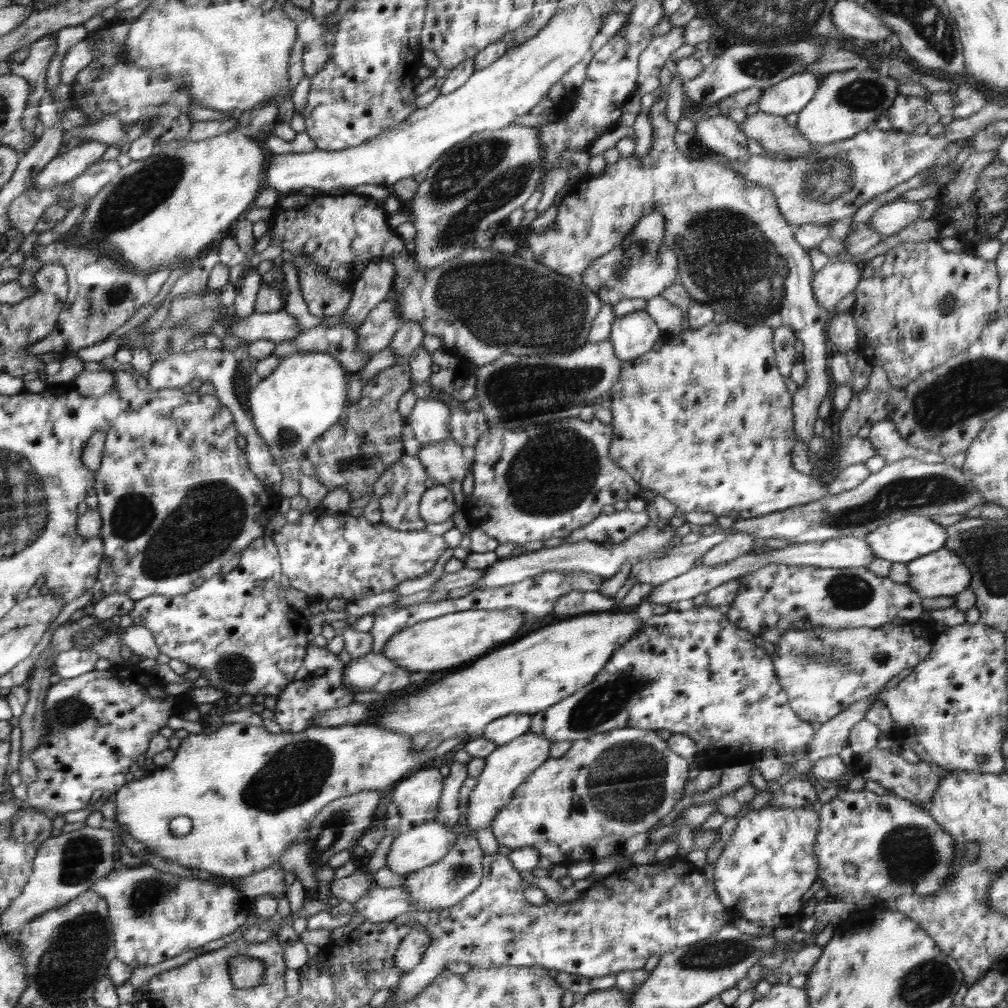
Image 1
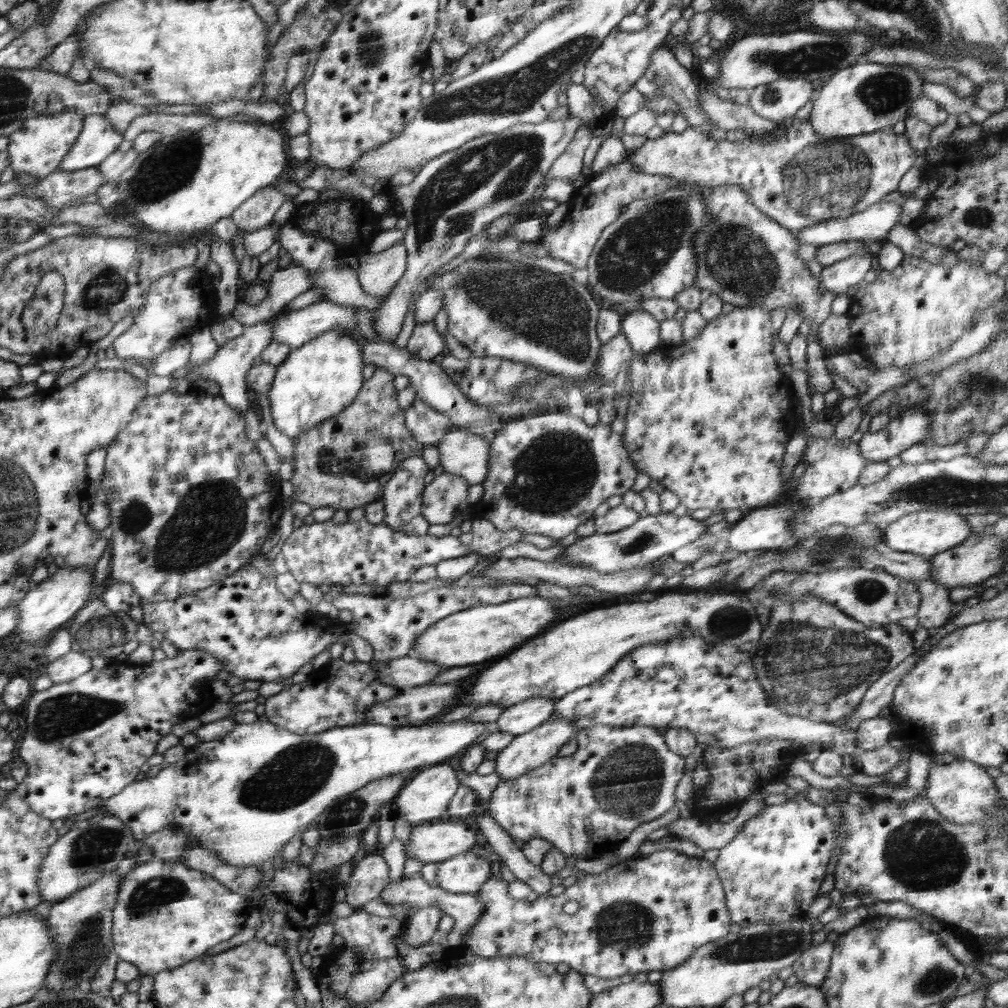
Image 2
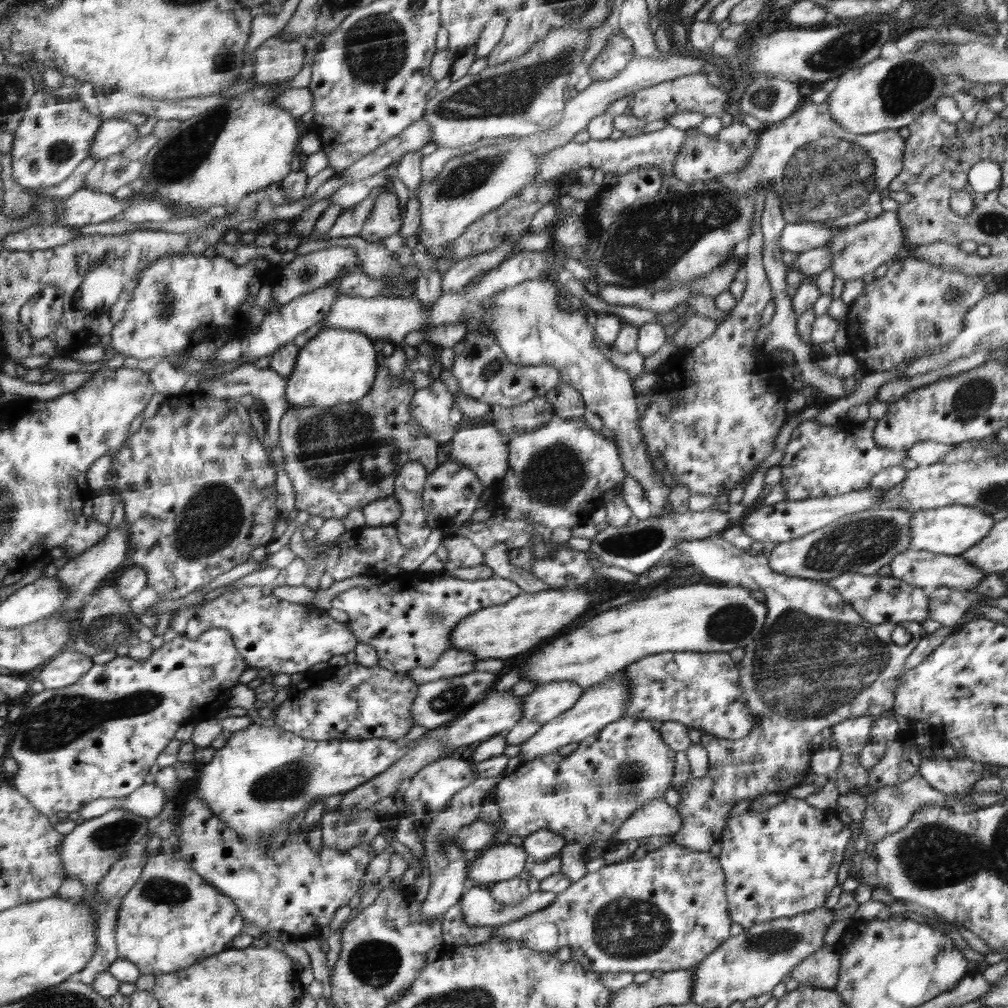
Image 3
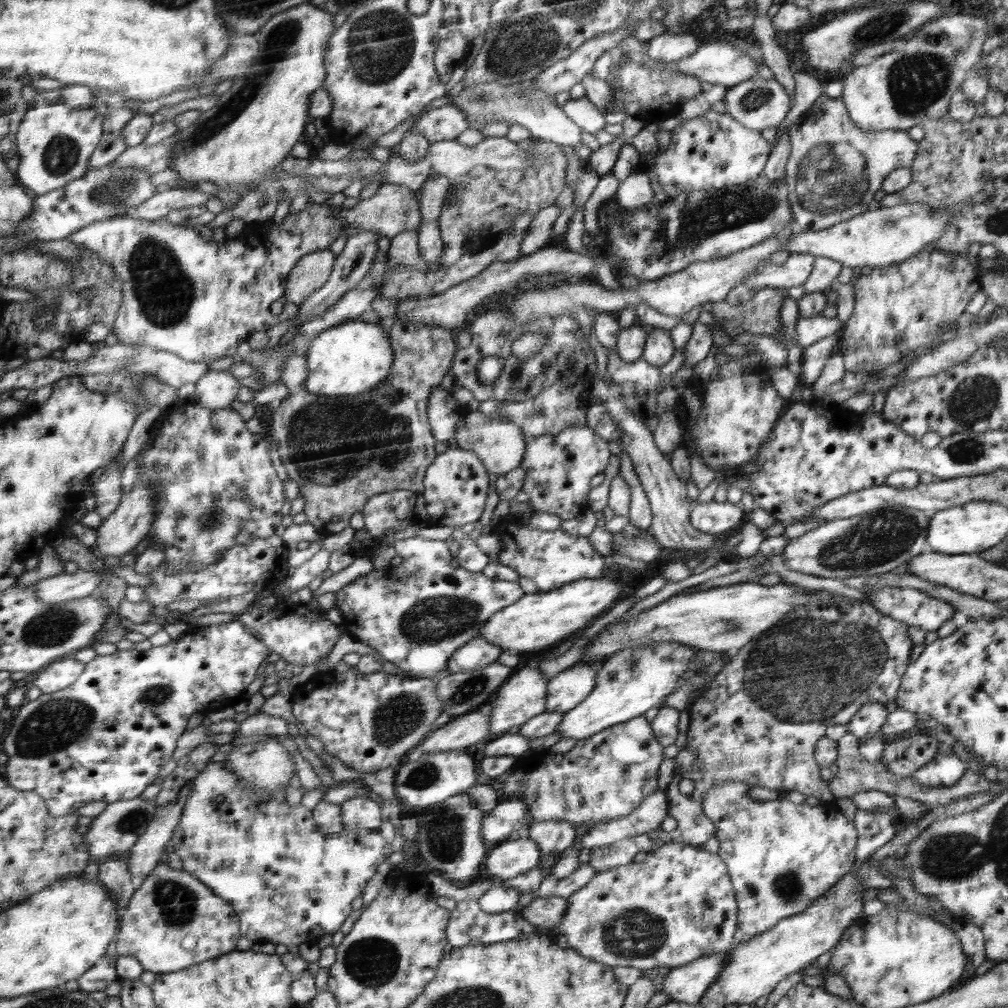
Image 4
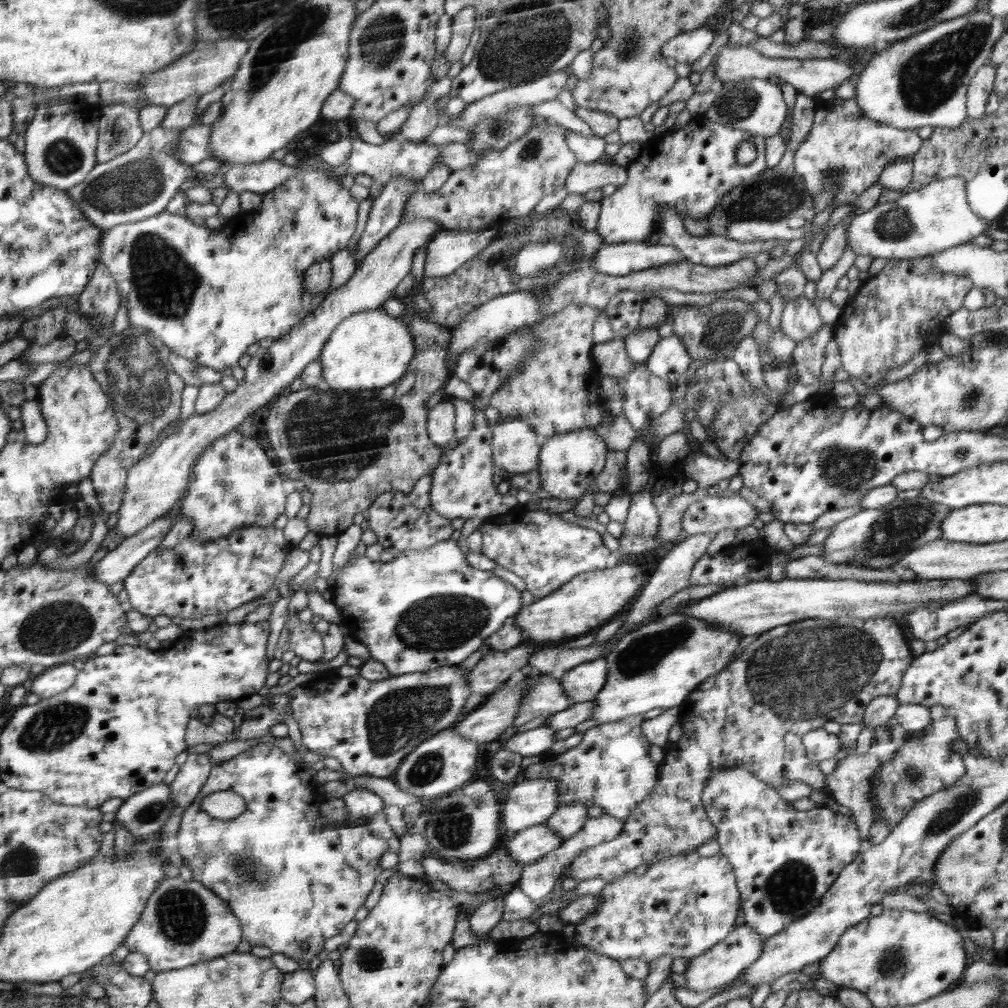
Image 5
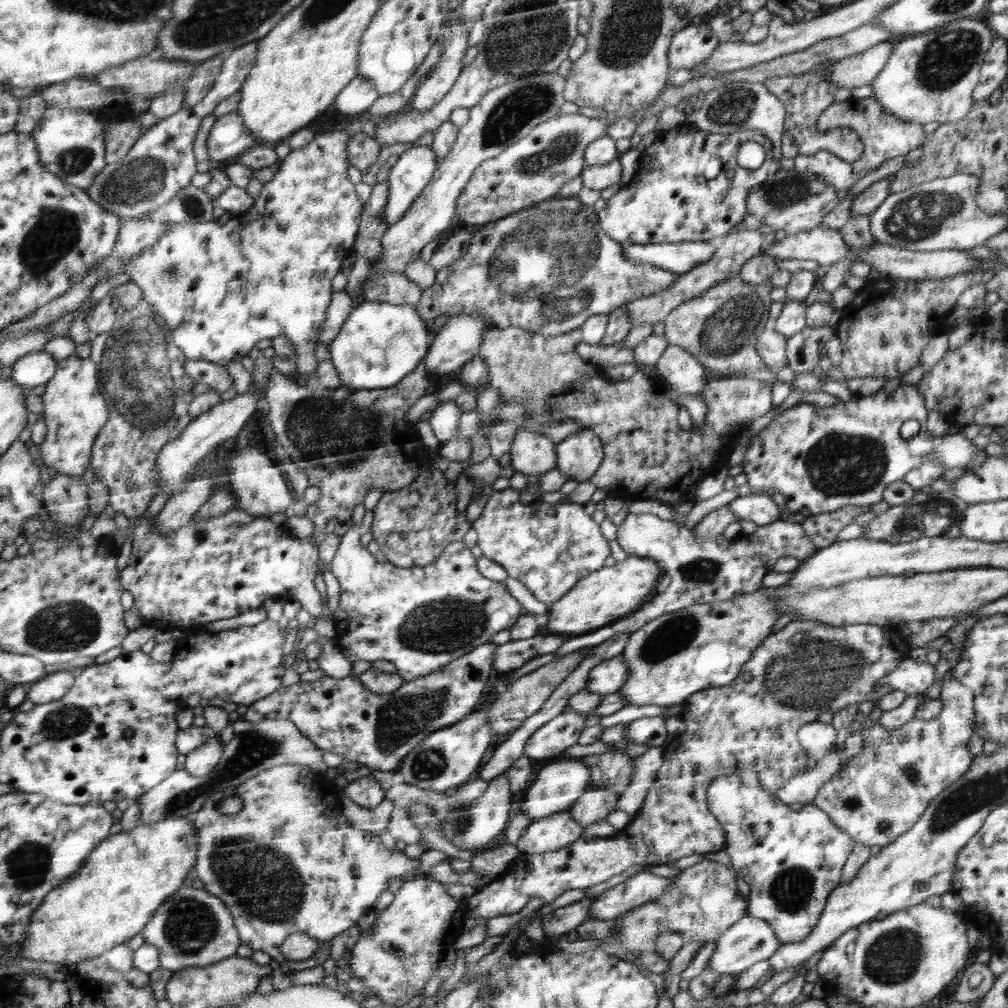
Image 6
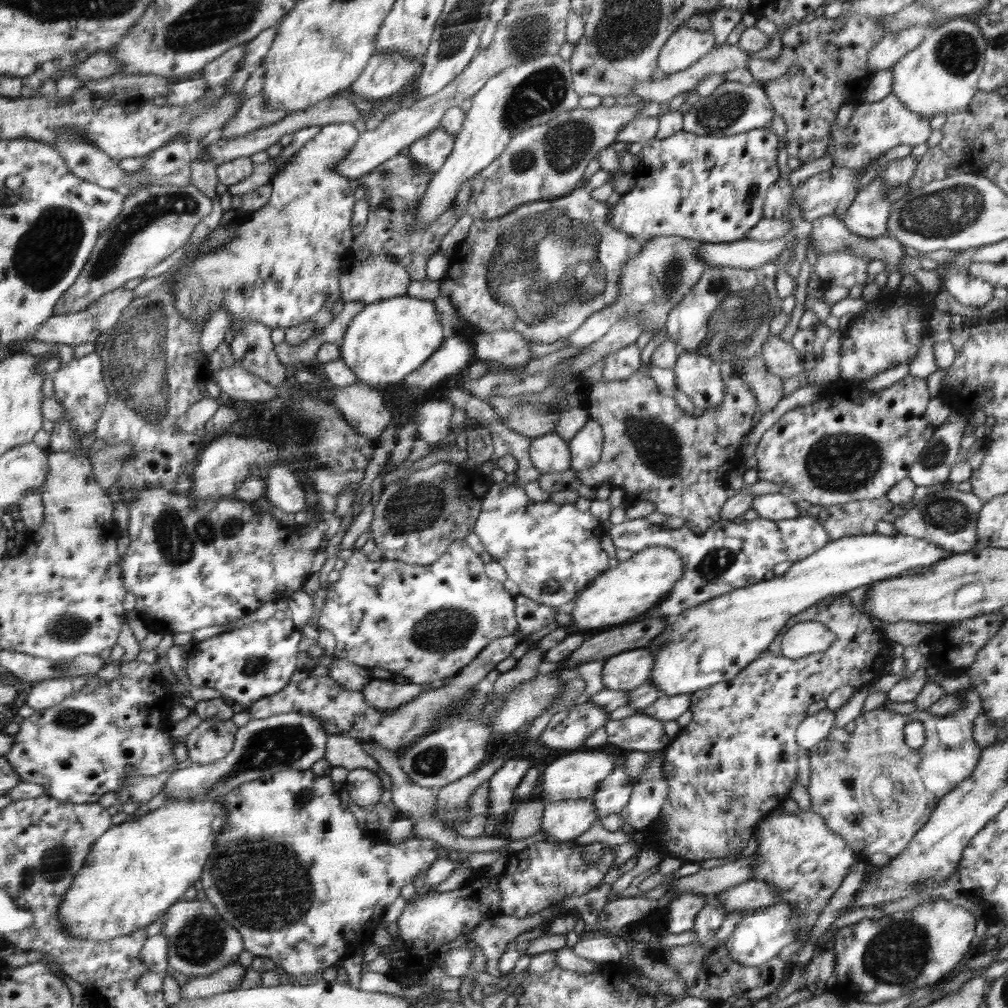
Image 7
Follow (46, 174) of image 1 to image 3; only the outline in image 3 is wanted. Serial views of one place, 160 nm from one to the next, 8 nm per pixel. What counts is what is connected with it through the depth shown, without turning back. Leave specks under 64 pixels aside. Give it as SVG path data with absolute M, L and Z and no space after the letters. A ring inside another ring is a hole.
M120 119L105 120L94 135L87 156L96 161L121 153L138 138L135 124Z

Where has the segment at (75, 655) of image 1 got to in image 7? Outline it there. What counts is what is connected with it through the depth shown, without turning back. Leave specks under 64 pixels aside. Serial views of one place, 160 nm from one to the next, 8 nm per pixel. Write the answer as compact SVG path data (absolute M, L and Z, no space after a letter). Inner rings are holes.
M70 677L39 682L32 687L26 698L26 705L32 709L44 710L66 700L66 696L72 691Z

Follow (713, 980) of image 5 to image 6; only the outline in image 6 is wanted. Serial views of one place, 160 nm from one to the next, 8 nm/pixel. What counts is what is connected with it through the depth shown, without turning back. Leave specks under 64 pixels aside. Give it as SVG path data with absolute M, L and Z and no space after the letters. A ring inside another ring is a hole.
M748 915L738 920L727 932L717 939L708 967L718 975L738 975L754 964L769 960L782 946L782 942L773 935L772 927L764 919L756 919Z

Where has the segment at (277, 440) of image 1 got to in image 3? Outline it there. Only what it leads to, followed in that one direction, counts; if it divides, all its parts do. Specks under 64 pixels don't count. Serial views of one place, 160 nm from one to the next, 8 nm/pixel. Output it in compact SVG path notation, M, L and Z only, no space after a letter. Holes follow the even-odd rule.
M323 328L303 348L299 348L294 368L286 378L286 402L291 408L330 408L338 403L353 403L371 390L376 368L376 350L364 332Z

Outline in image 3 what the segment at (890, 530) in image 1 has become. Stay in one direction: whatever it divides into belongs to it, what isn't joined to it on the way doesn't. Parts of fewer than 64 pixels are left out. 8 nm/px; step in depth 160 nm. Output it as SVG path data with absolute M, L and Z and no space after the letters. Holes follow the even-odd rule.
M951 504L937 509L915 511L909 522L911 541L910 549L927 551L933 554L961 556L982 540L994 526L992 514L975 506Z

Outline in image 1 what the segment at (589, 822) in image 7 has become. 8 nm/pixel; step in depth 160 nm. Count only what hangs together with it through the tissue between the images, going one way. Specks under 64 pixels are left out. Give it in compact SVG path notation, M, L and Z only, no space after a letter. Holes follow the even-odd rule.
M458 833L455 845L440 860L406 874L403 886L410 895L412 905L416 909L440 911L440 909L459 904L480 886L481 880L484 878L485 855L476 836Z

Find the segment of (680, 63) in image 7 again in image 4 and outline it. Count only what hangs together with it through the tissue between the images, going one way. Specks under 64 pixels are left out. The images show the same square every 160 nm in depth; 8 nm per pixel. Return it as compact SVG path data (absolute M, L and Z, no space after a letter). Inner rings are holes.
M689 32L686 34L663 33L648 41L647 54L653 60L673 62L688 58L702 46L700 41Z

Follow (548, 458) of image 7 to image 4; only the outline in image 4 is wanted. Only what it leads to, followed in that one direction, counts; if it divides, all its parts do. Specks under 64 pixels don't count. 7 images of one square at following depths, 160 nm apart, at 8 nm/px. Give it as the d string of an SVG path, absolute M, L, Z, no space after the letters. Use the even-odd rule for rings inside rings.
M466 410L463 413L462 418L456 423L454 437L458 440L460 449L474 451L484 464L486 471L498 477L521 467L529 448L529 440L526 439L525 432L521 426L516 425L516 422L490 418L478 410Z

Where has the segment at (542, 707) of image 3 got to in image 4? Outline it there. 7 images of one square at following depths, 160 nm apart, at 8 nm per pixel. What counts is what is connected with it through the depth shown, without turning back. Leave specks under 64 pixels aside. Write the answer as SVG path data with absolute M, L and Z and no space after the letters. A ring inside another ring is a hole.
M576 663L550 678L546 710L566 712L578 706L594 688L600 664Z

